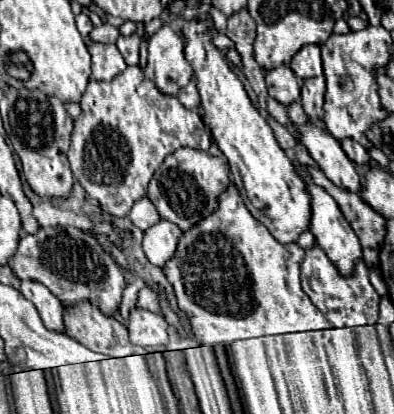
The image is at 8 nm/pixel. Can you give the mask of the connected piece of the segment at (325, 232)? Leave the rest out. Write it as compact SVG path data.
M307 173L301 175L307 187L307 193L311 195L311 233L315 235L317 245L329 255L329 259L335 263L335 267L341 271L341 275L349 275L349 271L353 271L353 263L357 263L357 259L361 259L361 245L357 235L353 233L351 225L347 223L347 219L343 217L341 209L337 207L335 199L319 185L315 185L311 181L311 177Z

